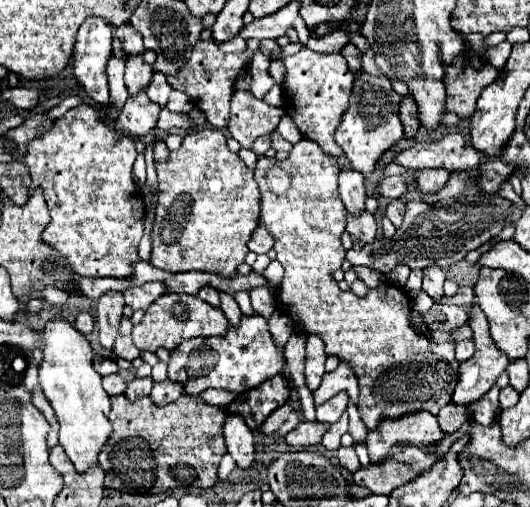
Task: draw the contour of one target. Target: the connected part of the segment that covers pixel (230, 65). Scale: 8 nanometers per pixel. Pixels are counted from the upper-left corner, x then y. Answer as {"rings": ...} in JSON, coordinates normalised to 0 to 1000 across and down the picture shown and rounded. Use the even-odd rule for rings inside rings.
{"rings":[[[374,81],[362,97],[355,124],[336,140],[336,148],[317,152],[317,164],[328,176],[347,179],[362,199],[370,199],[370,215],[377,215],[385,223],[389,239],[400,250],[423,254],[423,250],[430,250],[430,219],[434,219],[434,195],[442,183],[442,160],[445,160],[449,144],[464,132],[464,124],[472,120],[475,108],[479,108],[479,101],[464,101],[464,105],[449,105],[449,108],[419,105],[404,81]]]}

